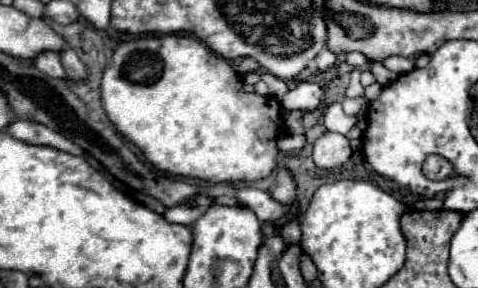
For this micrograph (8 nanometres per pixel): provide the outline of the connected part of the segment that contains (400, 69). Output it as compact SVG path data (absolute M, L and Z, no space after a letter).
M389 57L389 59L383 61L383 65L389 71L393 71L397 75L403 75L403 73L409 73L409 71L415 69L415 57L409 57L409 59L405 59L405 57Z

